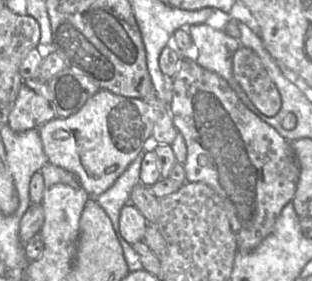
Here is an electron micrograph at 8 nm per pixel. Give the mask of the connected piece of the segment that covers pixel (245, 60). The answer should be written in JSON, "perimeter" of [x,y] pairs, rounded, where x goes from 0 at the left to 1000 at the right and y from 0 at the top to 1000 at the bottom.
{"perimeter":[[[769,164],[744,206],[753,288],[814,377],[859,416],[881,413],[901,384],[901,345],[827,196]]]}

